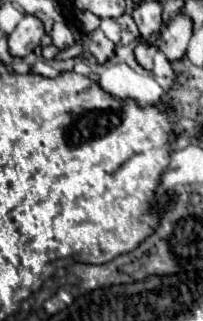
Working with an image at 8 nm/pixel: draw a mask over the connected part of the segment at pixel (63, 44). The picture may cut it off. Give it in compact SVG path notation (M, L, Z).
M56 22L56 24L54 24L52 44L54 44L56 48L60 48L60 50L70 48L70 46L74 44L74 38L72 38L72 34L70 34L70 30L68 30L68 26L66 26L64 22Z

